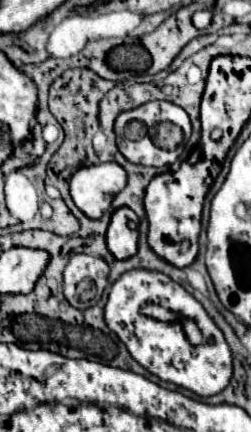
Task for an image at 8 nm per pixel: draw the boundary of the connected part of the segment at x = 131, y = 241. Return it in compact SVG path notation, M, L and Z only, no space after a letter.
M123 206L113 212L111 222L107 226L105 242L117 260L127 260L137 252L137 238L139 238L137 222L139 218L131 208Z

